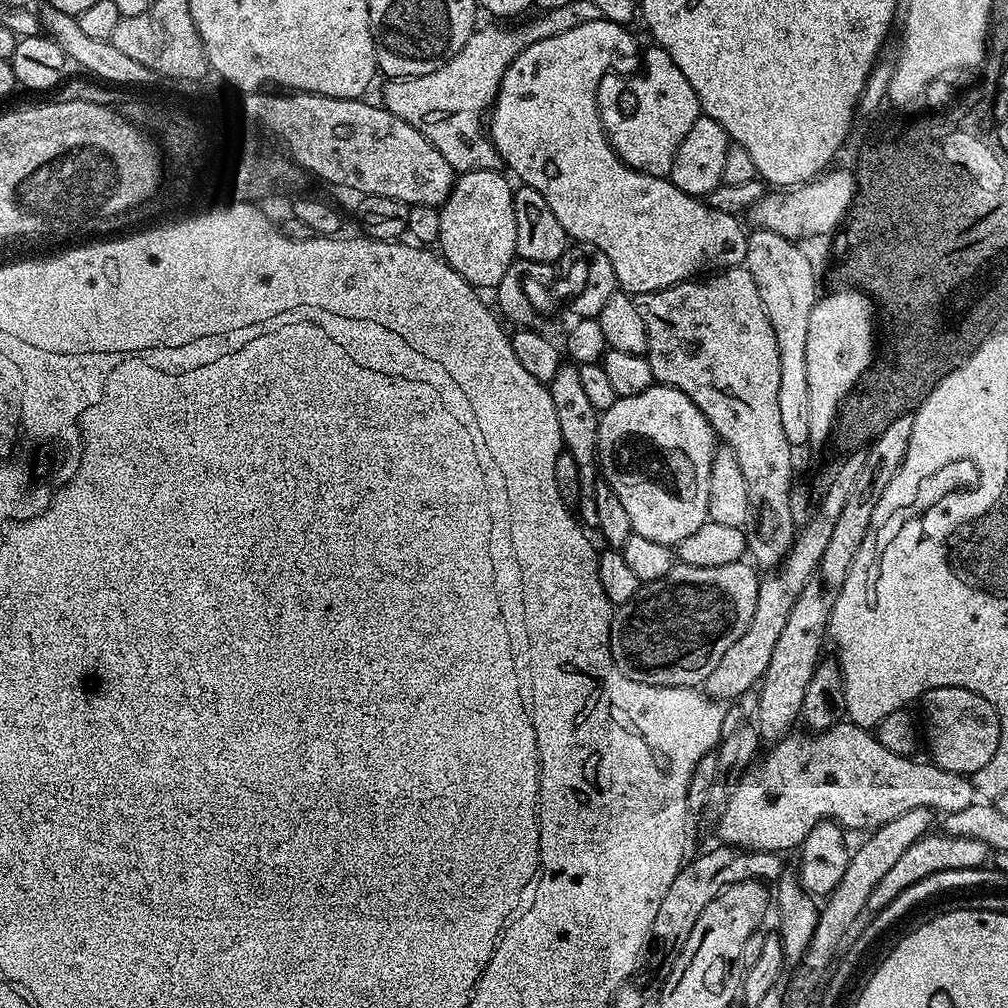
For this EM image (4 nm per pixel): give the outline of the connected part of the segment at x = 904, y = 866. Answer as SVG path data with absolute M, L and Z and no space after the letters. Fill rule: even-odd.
M942 830L929 831L928 835L918 838L914 846L910 846L902 853L894 867L886 873L870 890L867 911L875 914L890 906L902 890L910 890L914 882L922 882L922 878L930 878L939 872L946 870L970 870L971 868L982 868L989 863L990 849L986 842L978 842L978 838L962 838L961 836L948 836ZM989 855L989 856L988 856Z

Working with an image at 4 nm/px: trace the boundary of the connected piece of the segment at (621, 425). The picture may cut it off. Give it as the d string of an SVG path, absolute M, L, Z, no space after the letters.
M653 383L651 388L642 390L642 394L619 397L614 402L614 406L610 406L610 410L600 413L598 446L596 447L599 475L612 487L614 494L618 494L618 499L622 501L622 507L626 509L626 515L632 523L632 531L642 534L642 538L650 538L654 542L677 546L681 544L684 538L689 538L700 526L709 521L710 470L712 469L717 447L718 437L713 432L708 419L702 414L702 410L698 410L698 406L694 406L694 402L690 402L690 398L686 398L686 394L682 394L682 390L671 388L665 384Z

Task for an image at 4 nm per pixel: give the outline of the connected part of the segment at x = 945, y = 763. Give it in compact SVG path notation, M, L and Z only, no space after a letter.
M942 686L924 693L919 704L924 711L922 736L923 739L924 736L928 739L931 763L959 776L971 777L978 770L982 770L982 766L986 766L990 758L994 758L994 750L998 750L1000 723L994 706L986 702L986 698L974 694L974 690Z

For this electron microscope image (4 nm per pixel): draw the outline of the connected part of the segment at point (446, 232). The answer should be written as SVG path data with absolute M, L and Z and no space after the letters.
M487 168L486 170L461 172L455 177L450 194L444 199L444 203L439 205L442 230L438 244L439 247L444 247L442 255L450 267L466 283L477 290L495 289L507 268L517 259L516 239L514 238L513 191L513 181L503 171Z

